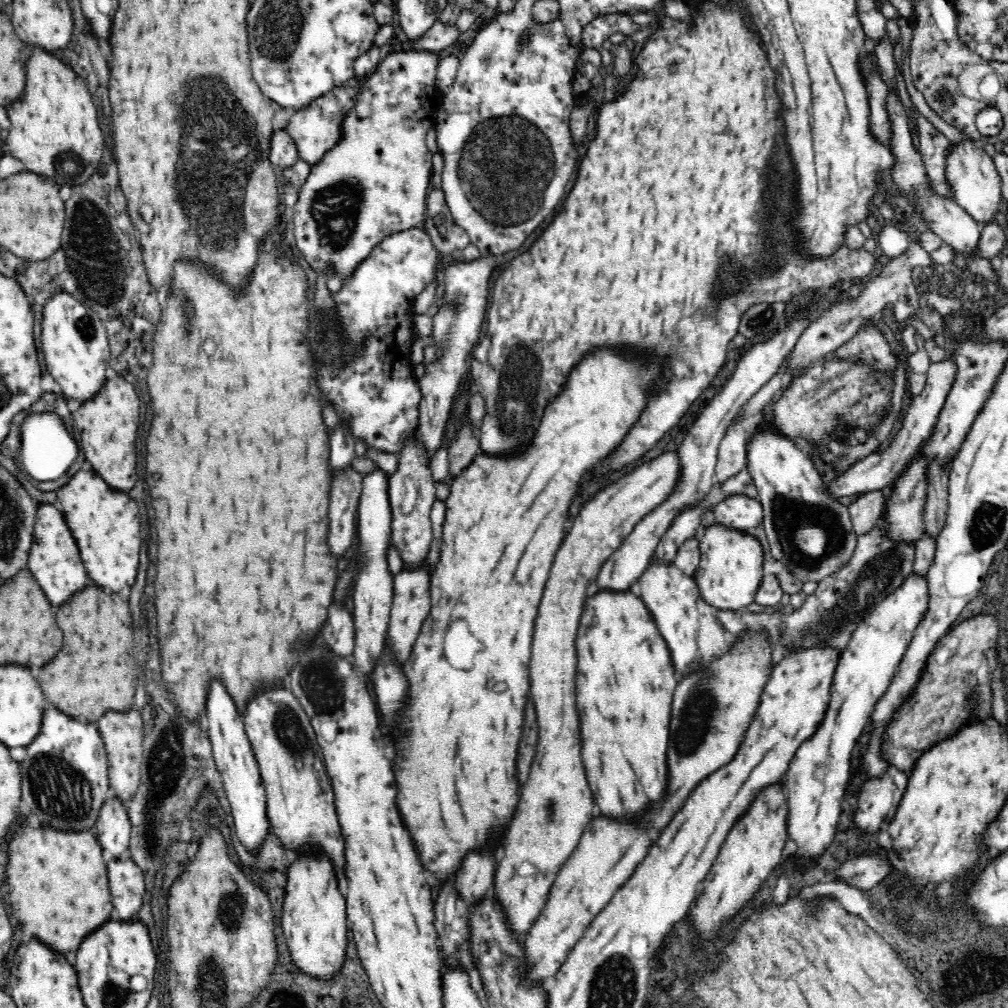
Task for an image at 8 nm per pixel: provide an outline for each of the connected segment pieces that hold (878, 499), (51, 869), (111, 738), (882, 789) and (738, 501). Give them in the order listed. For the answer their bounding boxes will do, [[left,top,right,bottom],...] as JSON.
[[848,488,887,537],[8,826,114,958],[96,710,144,804],[852,765,908,835],[714,494,763,533]]

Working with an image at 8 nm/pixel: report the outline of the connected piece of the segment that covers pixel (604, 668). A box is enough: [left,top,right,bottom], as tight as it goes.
[575,589,678,818]

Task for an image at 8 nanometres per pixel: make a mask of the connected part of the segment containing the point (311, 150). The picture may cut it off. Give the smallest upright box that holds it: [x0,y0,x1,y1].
[285,85,358,166]

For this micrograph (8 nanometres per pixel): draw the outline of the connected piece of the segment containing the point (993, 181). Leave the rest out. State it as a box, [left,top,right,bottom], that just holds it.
[945,136,1003,225]

